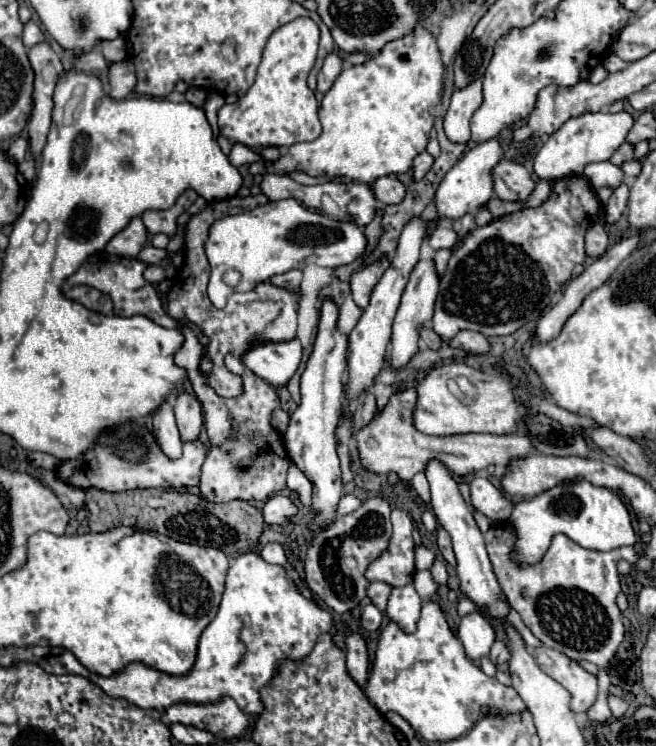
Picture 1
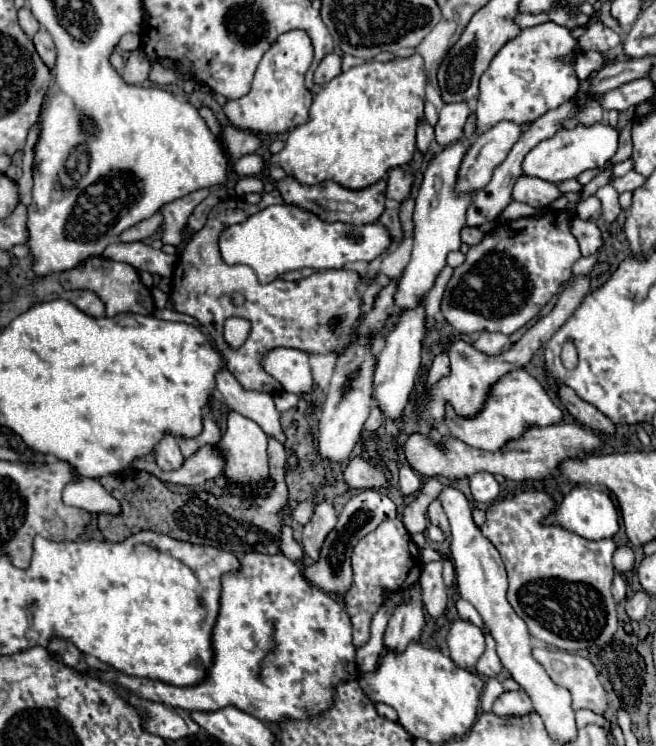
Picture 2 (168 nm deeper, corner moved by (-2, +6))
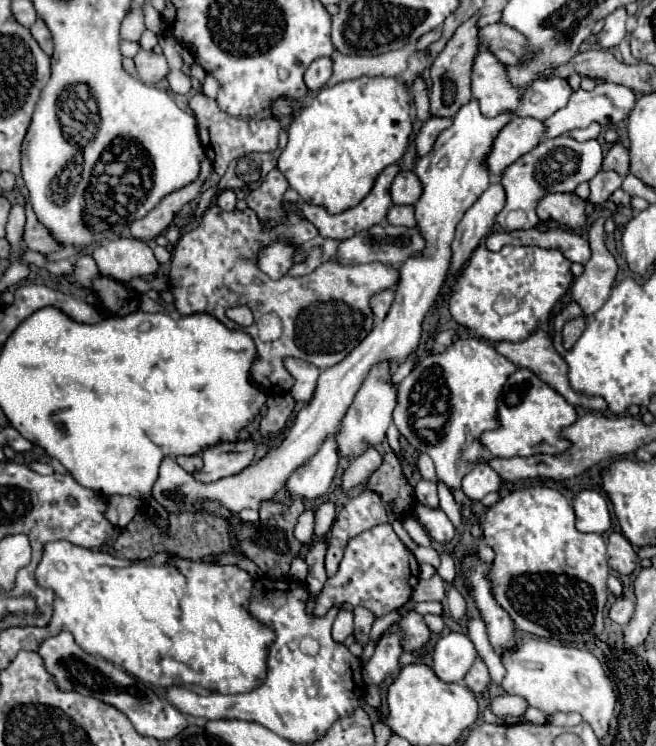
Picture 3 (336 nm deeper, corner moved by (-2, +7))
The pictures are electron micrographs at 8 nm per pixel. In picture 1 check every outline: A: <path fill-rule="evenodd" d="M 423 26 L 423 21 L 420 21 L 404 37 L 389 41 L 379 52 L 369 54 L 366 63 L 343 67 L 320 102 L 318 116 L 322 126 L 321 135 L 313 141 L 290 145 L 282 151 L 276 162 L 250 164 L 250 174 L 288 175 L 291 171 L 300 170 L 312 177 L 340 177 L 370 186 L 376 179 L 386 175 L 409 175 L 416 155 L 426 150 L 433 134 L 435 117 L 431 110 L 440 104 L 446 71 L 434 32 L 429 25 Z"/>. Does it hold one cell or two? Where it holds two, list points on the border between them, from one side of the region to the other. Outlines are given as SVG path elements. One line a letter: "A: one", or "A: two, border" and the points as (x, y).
A: one

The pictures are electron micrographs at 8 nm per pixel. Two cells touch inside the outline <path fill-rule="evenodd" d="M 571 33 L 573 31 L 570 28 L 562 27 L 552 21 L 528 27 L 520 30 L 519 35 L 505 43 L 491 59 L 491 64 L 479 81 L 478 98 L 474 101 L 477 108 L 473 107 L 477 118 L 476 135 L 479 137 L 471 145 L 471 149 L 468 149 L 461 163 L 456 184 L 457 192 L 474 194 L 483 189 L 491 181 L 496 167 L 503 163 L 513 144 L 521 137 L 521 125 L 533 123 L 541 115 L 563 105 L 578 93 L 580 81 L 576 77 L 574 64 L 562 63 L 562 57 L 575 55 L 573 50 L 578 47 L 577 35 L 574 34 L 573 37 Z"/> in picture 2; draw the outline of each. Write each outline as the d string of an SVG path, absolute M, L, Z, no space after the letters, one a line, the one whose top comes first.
M548 21L520 30L519 35L508 41L491 59L491 64L481 75L478 85L476 135L484 133L500 121L512 121L518 125L530 124L547 111L566 103L580 90L574 64L562 63L562 57L575 55L577 35L570 28Z
M500 121L480 133L461 163L457 192L474 194L483 189L521 134L521 125L512 121Z

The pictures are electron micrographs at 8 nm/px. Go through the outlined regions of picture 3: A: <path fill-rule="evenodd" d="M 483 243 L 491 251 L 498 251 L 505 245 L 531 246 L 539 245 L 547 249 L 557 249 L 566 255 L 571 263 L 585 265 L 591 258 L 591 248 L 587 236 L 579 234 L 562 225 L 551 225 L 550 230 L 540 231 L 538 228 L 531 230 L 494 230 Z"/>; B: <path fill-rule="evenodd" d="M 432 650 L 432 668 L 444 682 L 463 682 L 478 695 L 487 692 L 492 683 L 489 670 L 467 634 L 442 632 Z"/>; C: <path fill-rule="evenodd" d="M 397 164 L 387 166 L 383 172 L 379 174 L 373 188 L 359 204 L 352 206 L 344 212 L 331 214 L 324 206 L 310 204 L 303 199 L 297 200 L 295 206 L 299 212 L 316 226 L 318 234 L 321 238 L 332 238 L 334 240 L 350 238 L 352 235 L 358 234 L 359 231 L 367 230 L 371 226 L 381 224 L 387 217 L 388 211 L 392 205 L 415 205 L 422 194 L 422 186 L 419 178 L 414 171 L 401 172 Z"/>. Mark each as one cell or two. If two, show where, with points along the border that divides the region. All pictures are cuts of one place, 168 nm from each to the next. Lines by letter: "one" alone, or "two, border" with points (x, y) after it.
A: one
B: two, border (477, 656), (464, 675), (463, 681)
C: two, border (399, 171), (392, 179), (389, 189), (392, 204)

